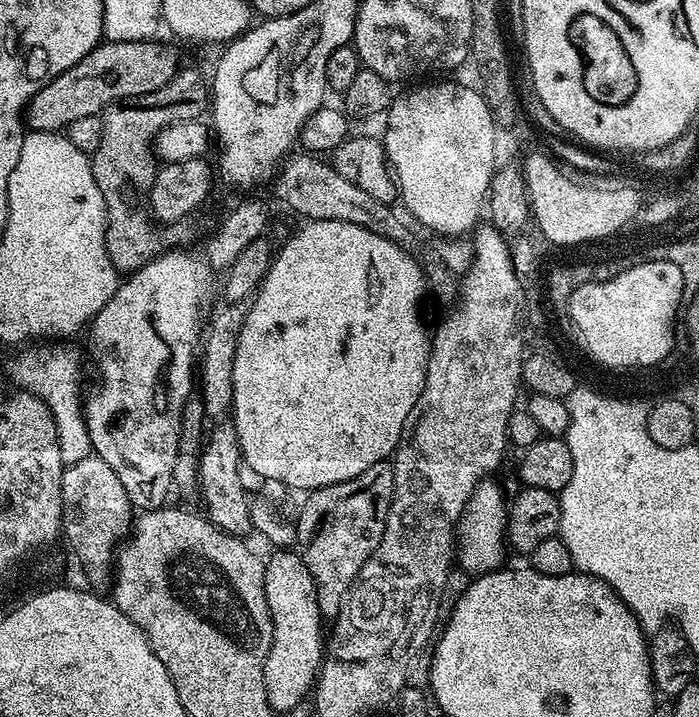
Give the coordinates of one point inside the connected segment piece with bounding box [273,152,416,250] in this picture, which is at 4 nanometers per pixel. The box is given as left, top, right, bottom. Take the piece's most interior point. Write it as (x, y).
(313, 188)

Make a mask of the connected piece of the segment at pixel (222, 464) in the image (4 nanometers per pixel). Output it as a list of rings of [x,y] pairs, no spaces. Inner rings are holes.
[[[220,422],[216,429],[203,441],[198,457],[198,485],[200,496],[204,499],[203,511],[209,522],[231,536],[247,537],[253,531],[250,516],[250,496],[244,492],[238,480],[238,464],[242,461],[240,439],[235,423]]]

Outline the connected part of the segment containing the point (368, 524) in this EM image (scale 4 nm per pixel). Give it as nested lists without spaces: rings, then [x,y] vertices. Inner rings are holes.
[[[374,462],[374,466],[358,474],[358,478],[315,489],[301,506],[300,517],[294,520],[295,547],[306,570],[310,570],[310,578],[314,578],[318,610],[325,621],[335,621],[339,616],[356,576],[370,554],[374,554],[378,542],[382,542],[395,485],[391,463]]]

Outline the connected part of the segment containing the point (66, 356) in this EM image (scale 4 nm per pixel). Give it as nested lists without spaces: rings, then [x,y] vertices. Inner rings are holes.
[[[32,346],[27,350],[17,351],[20,353],[17,354],[16,361],[9,366],[8,372],[12,375],[12,380],[16,383],[13,385],[17,389],[33,392],[35,396],[42,398],[46,402],[46,406],[52,411],[52,417],[56,423],[56,433],[60,439],[60,453],[65,465],[69,465],[86,458],[92,452],[90,434],[84,421],[85,401],[82,396],[80,400],[80,360],[72,352],[51,352],[50,349],[44,347],[48,346]]]

